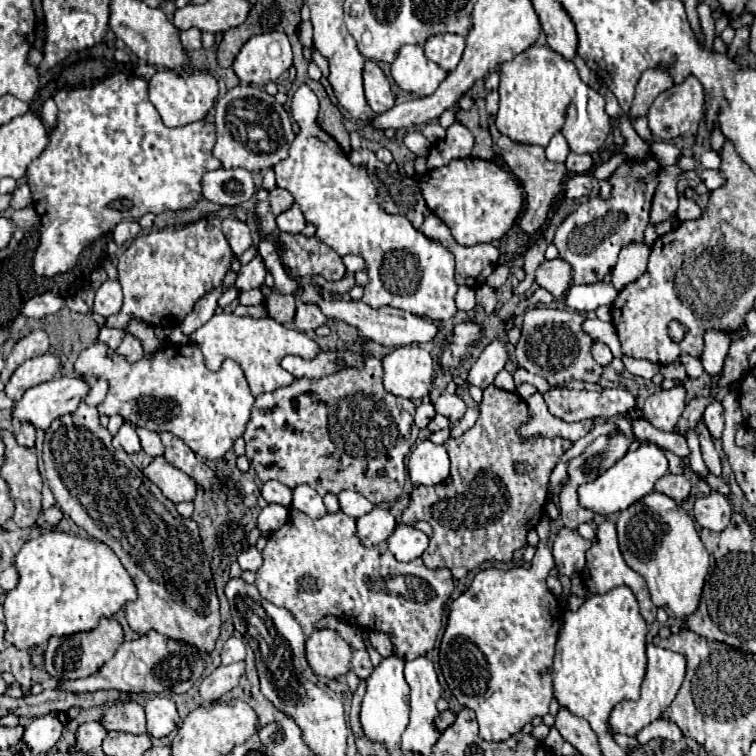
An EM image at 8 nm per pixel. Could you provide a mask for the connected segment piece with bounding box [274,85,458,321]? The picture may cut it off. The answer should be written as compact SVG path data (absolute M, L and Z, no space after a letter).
M300 85L292 97L292 117L300 125L300 133L290 145L290 155L274 165L276 185L290 191L294 201L300 205L300 211L306 217L306 223L316 227L316 239L332 247L338 255L360 255L366 261L368 285L364 287L362 301L370 307L398 307L410 311L418 317L428 317L432 321L446 321L454 317L456 309L456 291L458 285L454 281L454 255L442 243L426 237L422 231L414 229L410 219L404 215L386 213L378 201L378 189L372 183L368 169L362 165L352 165L340 145L318 125L318 97L308 85Z

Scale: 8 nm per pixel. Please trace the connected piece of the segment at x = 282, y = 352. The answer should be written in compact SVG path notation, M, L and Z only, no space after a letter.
M214 313L210 321L206 321L198 331L190 335L190 341L202 351L204 363L210 371L218 371L226 359L236 361L242 367L254 397L262 395L264 391L276 391L278 387L290 385L294 381L294 377L280 367L282 357L314 357L318 353L318 345L306 333L288 329L270 317L252 319L236 317L234 313Z

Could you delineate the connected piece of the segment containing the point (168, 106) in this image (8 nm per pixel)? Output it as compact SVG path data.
M188 67L184 71L158 71L148 85L150 101L158 109L166 127L182 127L194 121L202 121L218 97L218 81L208 71L202 71L198 67Z

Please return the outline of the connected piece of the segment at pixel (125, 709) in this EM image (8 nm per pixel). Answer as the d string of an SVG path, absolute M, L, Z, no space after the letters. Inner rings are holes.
M116 701L108 705L100 717L100 725L106 731L124 731L132 735L146 733L144 721L144 707L136 701Z

